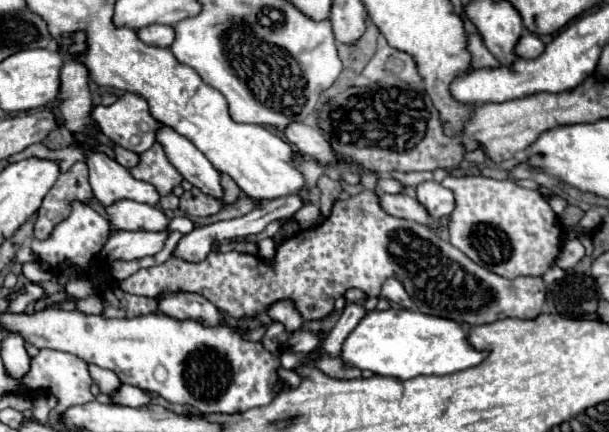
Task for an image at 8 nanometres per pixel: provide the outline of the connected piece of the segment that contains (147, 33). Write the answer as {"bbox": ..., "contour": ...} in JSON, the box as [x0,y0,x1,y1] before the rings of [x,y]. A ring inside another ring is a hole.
{"bbox":[137,24,175,48],"contour":[[[151,24],[151,26],[139,28],[137,34],[145,44],[163,46],[163,48],[169,48],[175,40],[175,28],[173,26],[163,26],[163,24]]]}

